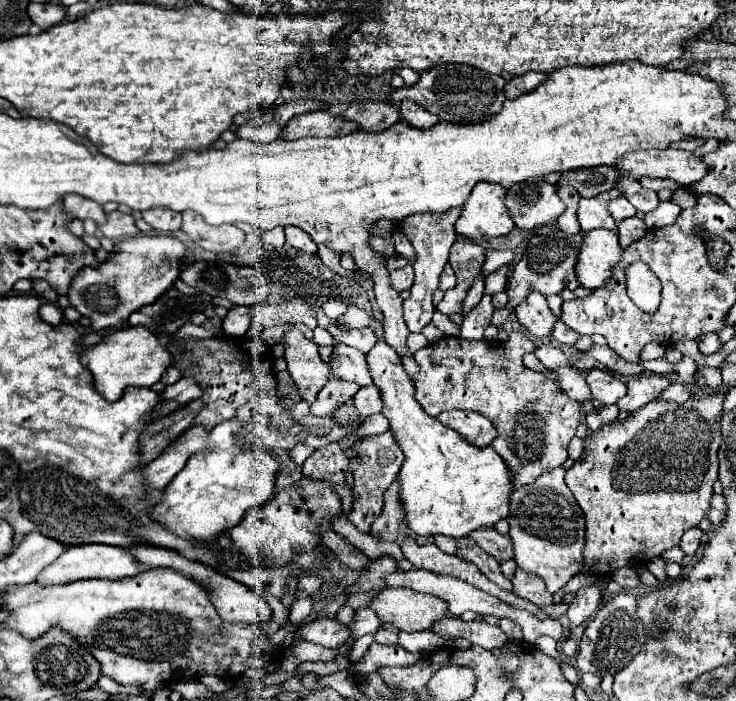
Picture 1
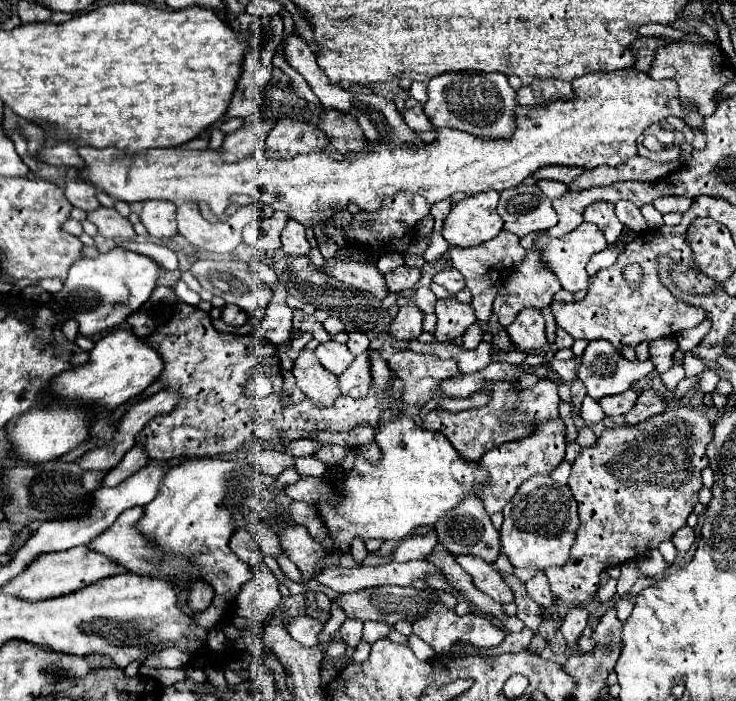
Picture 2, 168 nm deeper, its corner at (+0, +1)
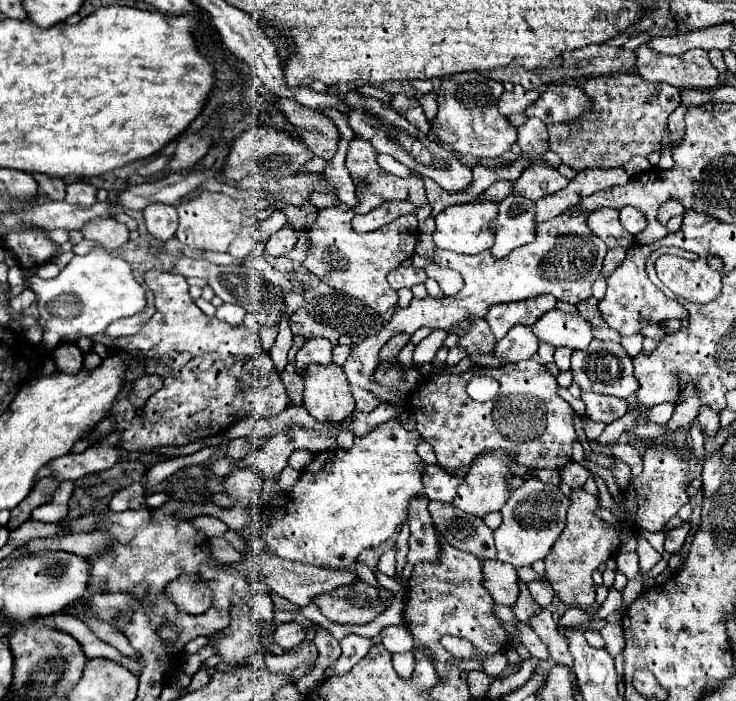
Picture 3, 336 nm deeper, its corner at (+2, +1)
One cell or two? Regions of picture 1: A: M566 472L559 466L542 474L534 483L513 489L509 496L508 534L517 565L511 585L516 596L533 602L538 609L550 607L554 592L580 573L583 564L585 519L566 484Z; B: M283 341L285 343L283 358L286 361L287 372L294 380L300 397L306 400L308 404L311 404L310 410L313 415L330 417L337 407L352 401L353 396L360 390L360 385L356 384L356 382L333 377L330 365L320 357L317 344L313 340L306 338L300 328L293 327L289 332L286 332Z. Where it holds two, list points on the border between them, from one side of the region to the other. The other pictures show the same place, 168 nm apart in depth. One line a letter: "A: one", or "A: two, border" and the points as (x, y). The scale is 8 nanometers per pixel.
A: two, border (517, 568), (535, 573), (552, 594)
B: two, border (332, 376), (321, 387), (317, 396), (310, 403)

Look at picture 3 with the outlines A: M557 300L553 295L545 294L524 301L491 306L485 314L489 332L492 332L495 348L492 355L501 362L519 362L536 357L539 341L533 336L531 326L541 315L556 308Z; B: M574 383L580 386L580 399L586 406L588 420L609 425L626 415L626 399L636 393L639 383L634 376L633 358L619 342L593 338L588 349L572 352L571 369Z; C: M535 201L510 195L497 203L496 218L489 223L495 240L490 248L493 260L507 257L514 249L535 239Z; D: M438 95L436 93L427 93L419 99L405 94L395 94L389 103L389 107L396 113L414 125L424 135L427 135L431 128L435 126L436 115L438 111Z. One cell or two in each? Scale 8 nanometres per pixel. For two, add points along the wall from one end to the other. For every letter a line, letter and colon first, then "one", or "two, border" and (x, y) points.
A: two, border (530, 326), (524, 324), (515, 325), (500, 340), (495, 342)
B: two, border (582, 392), (590, 391), (612, 394), (625, 400)
C: one
D: two, border (419, 99), (418, 102), (425, 119), (432, 126)

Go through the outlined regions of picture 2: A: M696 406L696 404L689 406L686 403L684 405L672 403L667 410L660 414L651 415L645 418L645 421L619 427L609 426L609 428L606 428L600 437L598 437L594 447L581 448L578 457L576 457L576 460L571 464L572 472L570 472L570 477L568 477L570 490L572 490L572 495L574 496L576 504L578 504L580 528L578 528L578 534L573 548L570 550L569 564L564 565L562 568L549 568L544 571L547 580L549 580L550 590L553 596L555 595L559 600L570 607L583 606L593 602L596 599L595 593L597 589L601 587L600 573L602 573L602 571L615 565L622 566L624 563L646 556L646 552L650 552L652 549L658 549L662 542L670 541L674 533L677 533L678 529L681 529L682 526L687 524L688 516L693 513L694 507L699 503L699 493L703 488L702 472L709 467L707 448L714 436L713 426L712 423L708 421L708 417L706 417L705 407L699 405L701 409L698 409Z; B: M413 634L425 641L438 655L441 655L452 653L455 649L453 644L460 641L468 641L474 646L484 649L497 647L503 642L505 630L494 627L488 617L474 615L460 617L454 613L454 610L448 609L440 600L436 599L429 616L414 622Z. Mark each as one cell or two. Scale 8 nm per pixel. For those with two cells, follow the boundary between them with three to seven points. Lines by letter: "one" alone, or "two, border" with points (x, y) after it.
A: one
B: one

